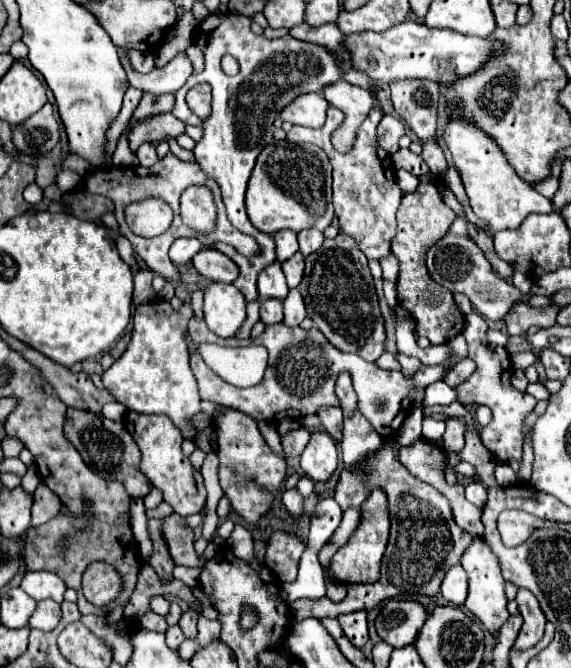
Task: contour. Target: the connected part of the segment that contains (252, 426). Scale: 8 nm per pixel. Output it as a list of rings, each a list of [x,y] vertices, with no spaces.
[[[218,406],[218,414],[214,416],[214,432],[216,432],[216,454],[220,458],[220,472],[222,472],[220,486],[224,490],[224,496],[230,500],[232,510],[240,514],[246,524],[256,524],[270,510],[274,498],[282,490],[282,484],[286,480],[286,462],[270,450],[262,432],[258,430],[256,420],[234,408]]]

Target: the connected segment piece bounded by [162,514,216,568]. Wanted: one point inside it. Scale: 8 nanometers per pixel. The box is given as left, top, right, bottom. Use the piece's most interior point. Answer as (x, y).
(179, 537)

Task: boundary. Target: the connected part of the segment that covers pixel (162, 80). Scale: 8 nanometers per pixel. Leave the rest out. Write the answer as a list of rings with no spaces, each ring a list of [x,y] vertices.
[[[118,48],[118,54],[120,54],[124,70],[128,74],[130,86],[134,86],[134,88],[138,88],[142,92],[148,92],[152,96],[174,94],[176,90],[180,90],[186,84],[188,76],[192,74],[192,64],[184,56],[184,52],[178,54],[174,60],[170,60],[164,68],[152,68],[148,72],[148,76],[142,76],[142,74],[134,72],[134,68],[128,64],[124,48]]]

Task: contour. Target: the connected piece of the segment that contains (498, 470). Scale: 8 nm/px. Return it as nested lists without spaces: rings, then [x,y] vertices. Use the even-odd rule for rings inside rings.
[[[498,464],[494,470],[494,476],[500,486],[510,486],[516,480],[516,473],[508,464]]]

